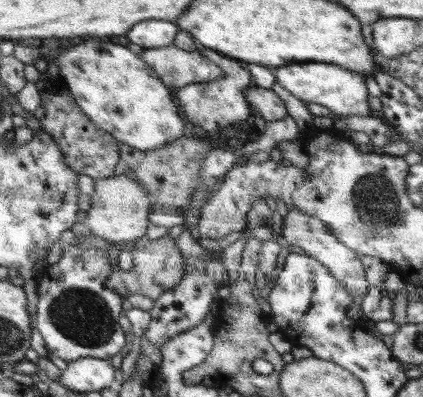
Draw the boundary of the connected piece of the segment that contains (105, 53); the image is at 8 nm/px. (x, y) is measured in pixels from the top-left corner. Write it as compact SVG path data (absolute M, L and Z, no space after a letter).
M94 38L67 48L51 61L58 64L61 78L72 90L82 110L119 143L137 150L153 150L182 136L184 122L176 110L170 90L128 47Z

